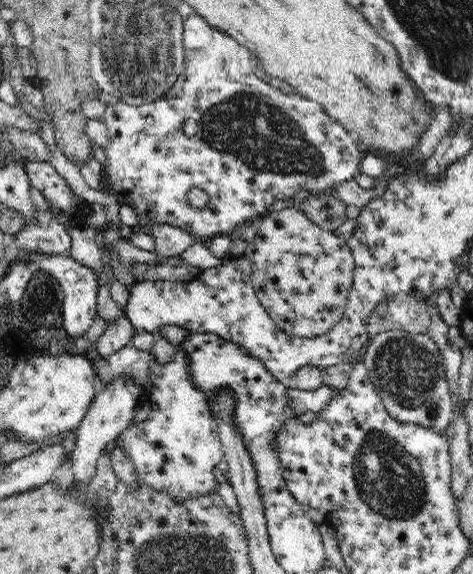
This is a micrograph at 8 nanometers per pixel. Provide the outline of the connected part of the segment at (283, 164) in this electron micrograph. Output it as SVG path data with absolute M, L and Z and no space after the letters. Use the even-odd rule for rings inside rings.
M190 16L184 20L184 47L185 49L185 66L184 73L177 79L173 88L170 88L167 94L159 100L141 105L131 106L123 102L108 103L105 108L105 114L97 117L99 122L107 126L109 145L103 148L105 153L105 168L102 170L104 178L103 190L115 197L119 205L131 206L137 214L141 226L155 228L155 226L173 226L187 232L194 238L215 238L219 235L230 234L234 229L247 224L250 219L263 213L266 208L273 206L279 200L289 200L305 190L305 192L328 193L341 182L351 181L357 176L361 168L361 150L362 146L359 141L350 133L339 121L332 119L317 101L309 100L297 91L285 92L272 86L261 74L253 73L253 53L235 38L229 36L215 26L209 26L209 23L197 16ZM192 188L202 189L209 194L209 204L202 209L196 209L188 200L188 192Z

